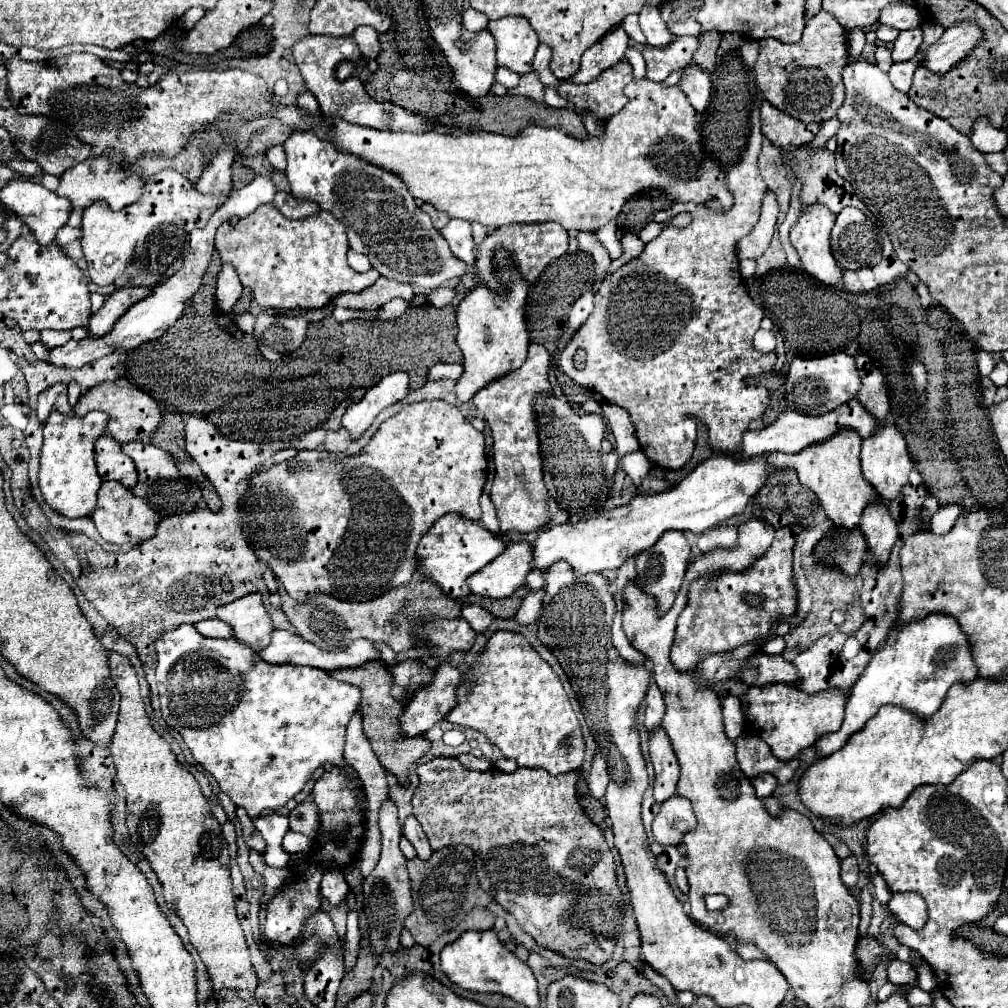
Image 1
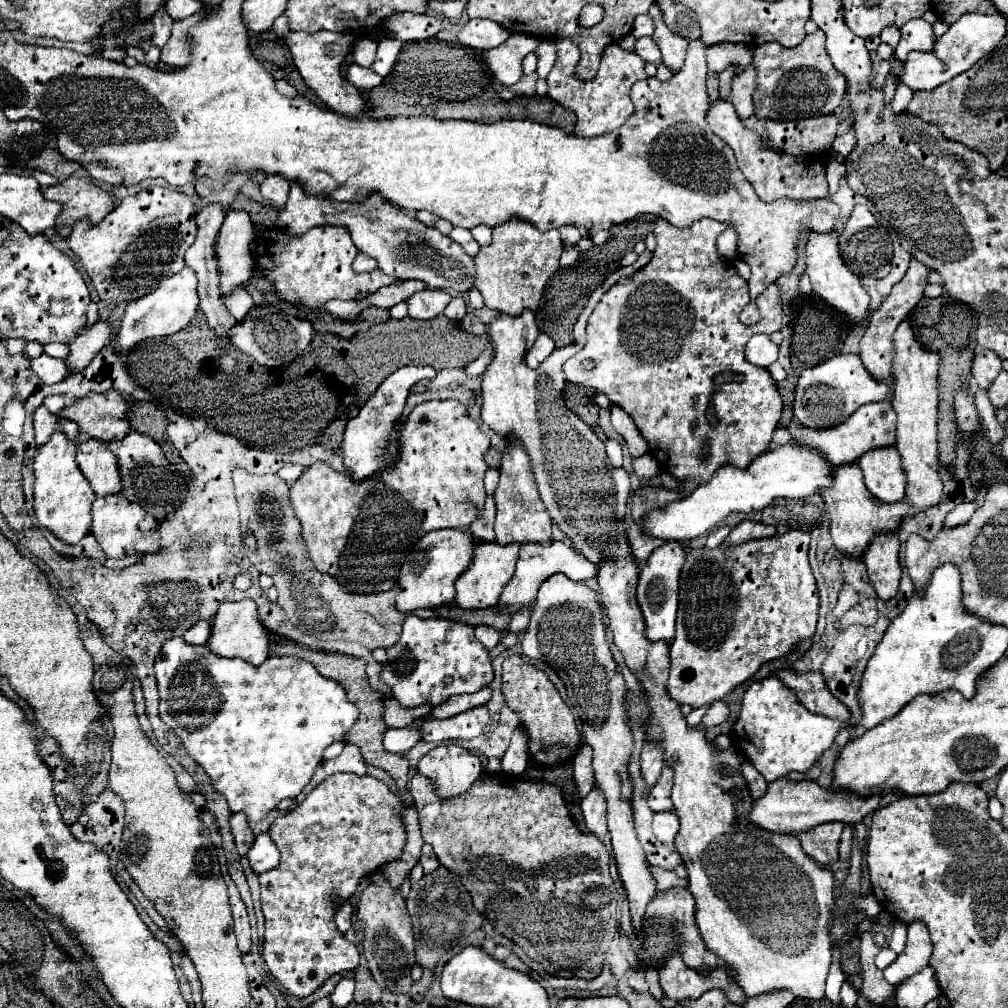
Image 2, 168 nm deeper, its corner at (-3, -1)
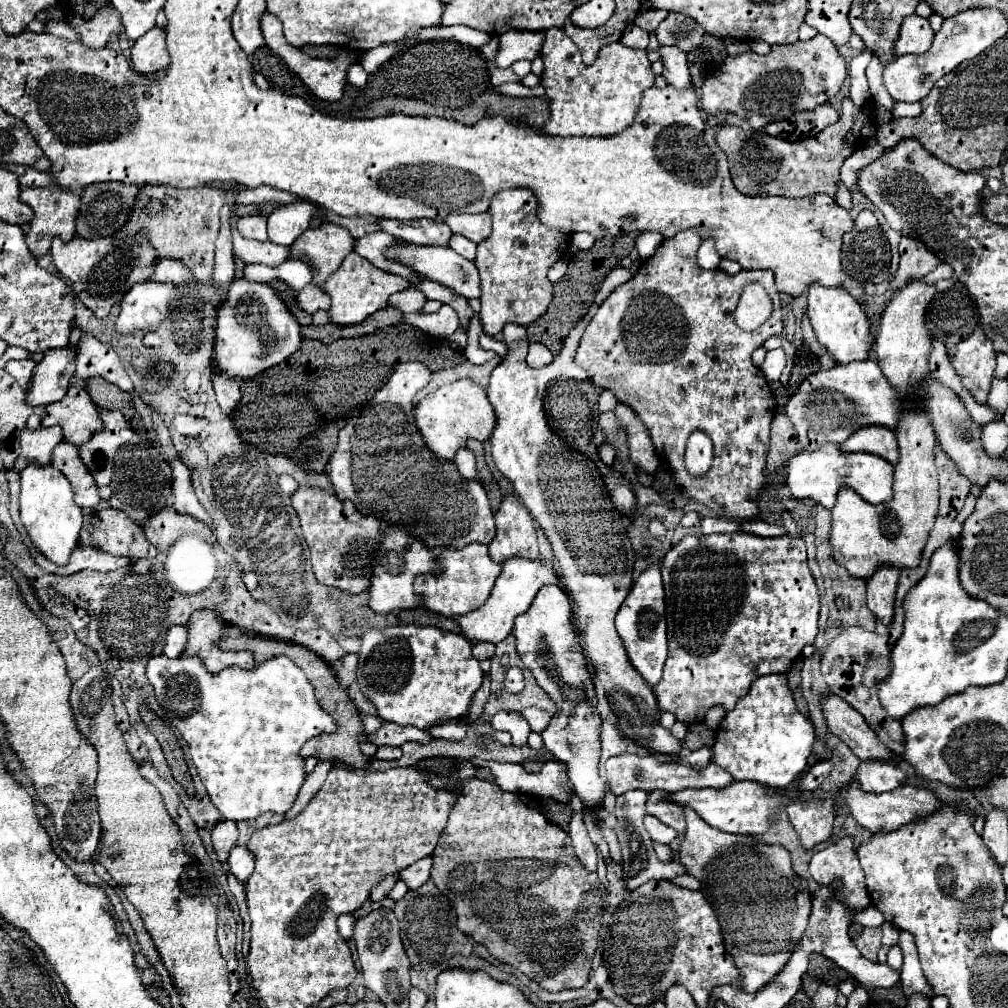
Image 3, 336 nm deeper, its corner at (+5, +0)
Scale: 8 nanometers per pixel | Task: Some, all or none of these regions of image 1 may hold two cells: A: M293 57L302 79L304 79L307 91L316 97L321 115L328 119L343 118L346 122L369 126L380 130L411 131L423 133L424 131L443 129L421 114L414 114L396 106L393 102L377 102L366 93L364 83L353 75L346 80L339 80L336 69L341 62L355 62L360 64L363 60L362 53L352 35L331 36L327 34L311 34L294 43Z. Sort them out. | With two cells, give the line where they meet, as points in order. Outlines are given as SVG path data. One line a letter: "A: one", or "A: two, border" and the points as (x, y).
A: one

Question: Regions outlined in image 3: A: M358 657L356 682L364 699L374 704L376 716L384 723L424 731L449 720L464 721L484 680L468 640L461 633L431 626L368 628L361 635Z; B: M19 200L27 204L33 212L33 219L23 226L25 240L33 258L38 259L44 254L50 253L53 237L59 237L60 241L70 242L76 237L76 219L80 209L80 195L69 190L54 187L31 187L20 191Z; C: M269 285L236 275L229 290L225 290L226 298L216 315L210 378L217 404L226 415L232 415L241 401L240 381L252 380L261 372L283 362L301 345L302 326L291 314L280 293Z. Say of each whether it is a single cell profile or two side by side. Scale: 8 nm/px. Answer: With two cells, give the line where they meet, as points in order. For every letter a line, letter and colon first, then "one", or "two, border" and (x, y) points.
A: one
B: one
C: two, border (211, 370), (213, 369), (218, 373), (239, 381)

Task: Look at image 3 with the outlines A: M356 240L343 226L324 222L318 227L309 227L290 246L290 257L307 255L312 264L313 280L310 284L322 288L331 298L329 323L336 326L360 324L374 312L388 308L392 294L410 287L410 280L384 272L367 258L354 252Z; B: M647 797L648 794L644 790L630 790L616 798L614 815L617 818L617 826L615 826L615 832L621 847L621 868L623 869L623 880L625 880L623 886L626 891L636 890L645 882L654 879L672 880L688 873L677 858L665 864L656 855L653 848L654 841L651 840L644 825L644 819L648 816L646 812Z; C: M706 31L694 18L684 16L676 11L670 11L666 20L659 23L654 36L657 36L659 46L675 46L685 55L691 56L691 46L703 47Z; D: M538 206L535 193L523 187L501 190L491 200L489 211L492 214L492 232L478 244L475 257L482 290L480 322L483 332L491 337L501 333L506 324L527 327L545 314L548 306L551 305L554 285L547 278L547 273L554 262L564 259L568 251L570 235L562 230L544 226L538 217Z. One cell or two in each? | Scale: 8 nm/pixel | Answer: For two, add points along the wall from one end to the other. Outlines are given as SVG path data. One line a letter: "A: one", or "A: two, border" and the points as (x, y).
A: two, border (353, 251), (326, 278), (322, 287)
B: one
C: one
D: one

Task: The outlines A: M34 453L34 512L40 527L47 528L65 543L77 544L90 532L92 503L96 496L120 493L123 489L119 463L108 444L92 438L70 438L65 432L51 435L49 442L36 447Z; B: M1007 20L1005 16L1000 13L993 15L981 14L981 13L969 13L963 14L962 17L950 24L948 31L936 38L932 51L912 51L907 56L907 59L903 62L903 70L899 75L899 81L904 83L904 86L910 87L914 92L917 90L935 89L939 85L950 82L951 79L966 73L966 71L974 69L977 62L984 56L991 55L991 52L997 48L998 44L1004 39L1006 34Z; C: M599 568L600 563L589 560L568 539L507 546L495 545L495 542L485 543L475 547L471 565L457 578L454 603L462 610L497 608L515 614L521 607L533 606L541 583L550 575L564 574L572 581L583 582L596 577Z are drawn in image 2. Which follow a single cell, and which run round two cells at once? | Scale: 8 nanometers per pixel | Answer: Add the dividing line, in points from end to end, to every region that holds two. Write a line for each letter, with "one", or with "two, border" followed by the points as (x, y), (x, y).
A: two, border (81, 439), (75, 451), (75, 462), (78, 465), (78, 469), (86, 477), (95, 496)
B: one
C: two, border (520, 544), (515, 568), (499, 596), (497, 607)

